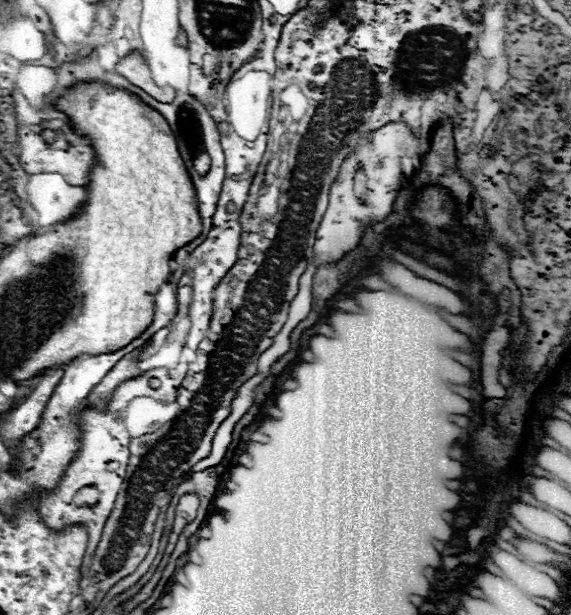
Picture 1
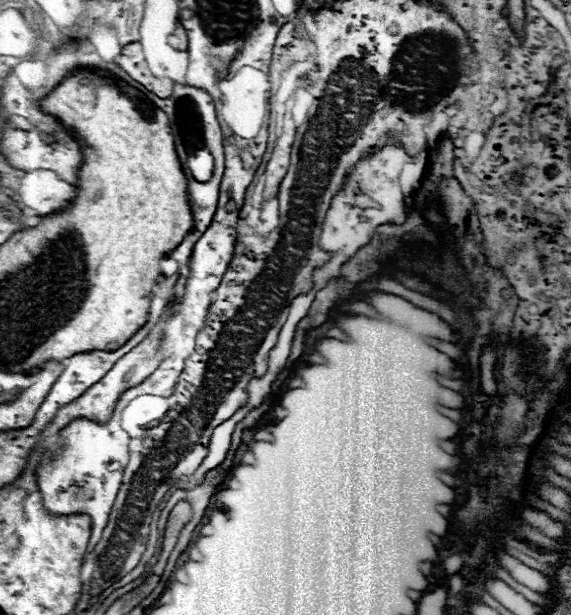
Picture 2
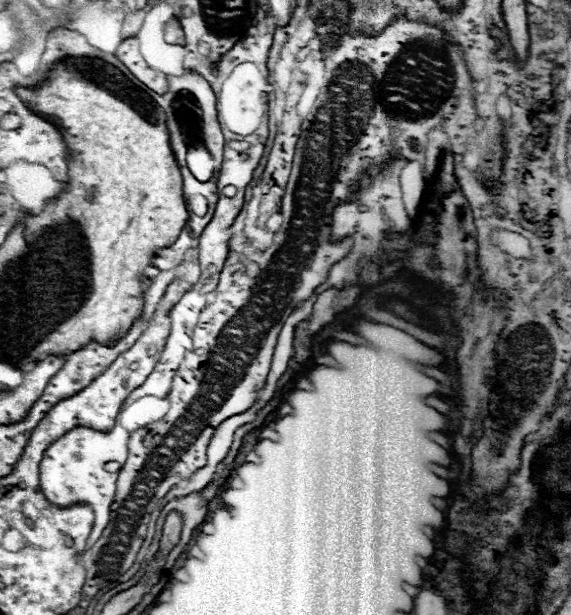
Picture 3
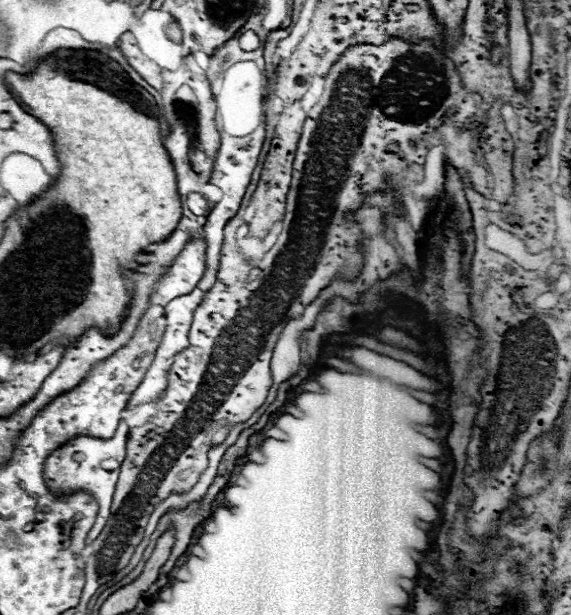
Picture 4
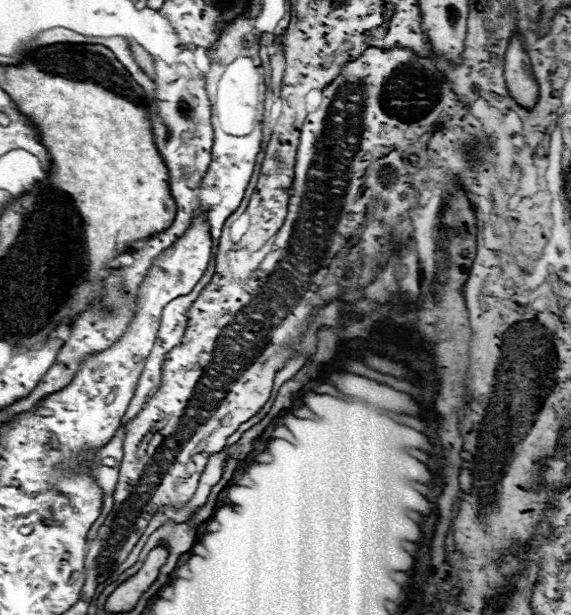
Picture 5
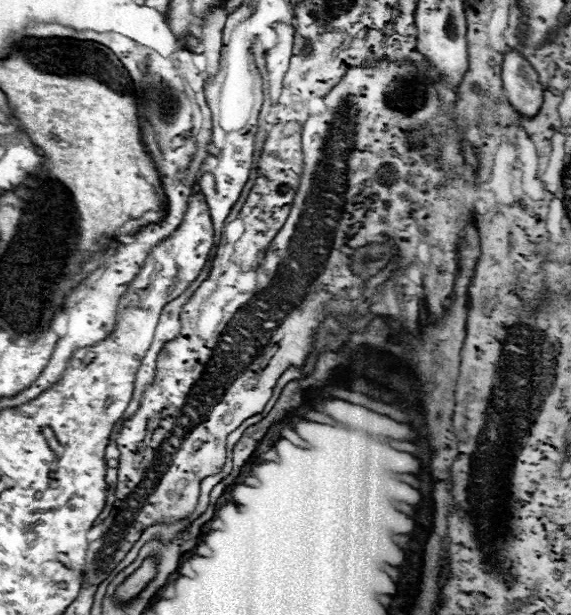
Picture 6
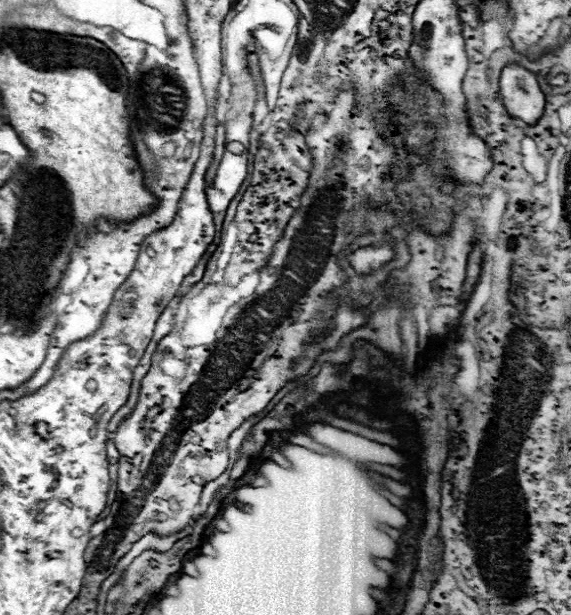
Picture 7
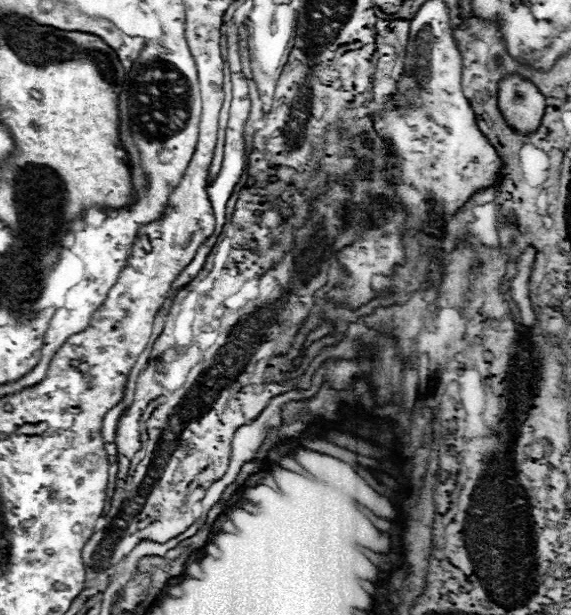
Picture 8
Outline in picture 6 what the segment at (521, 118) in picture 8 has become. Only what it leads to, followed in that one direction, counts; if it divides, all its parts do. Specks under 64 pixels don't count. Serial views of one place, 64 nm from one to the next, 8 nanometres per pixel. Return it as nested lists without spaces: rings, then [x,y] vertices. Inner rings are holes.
[[[516,50],[504,54],[502,86],[510,104],[524,116],[534,116],[542,106],[542,86],[530,62]]]

